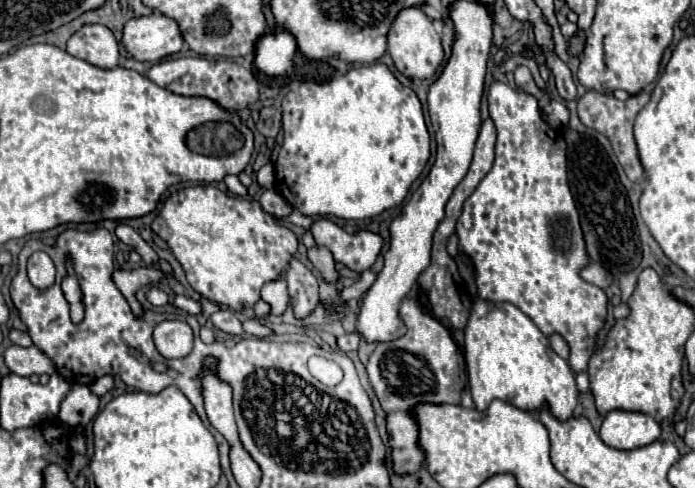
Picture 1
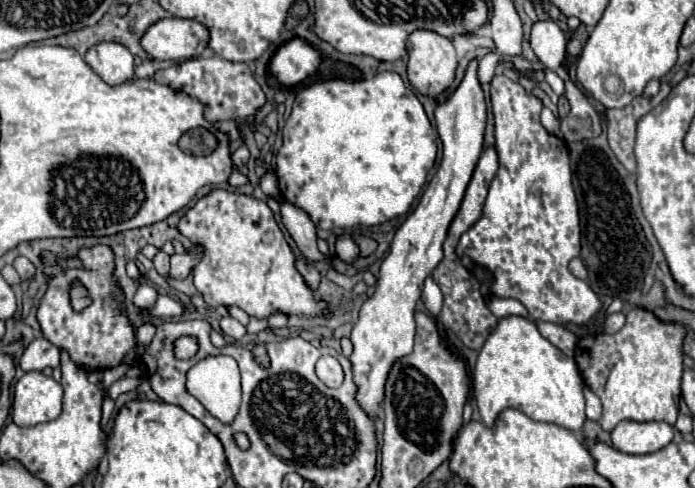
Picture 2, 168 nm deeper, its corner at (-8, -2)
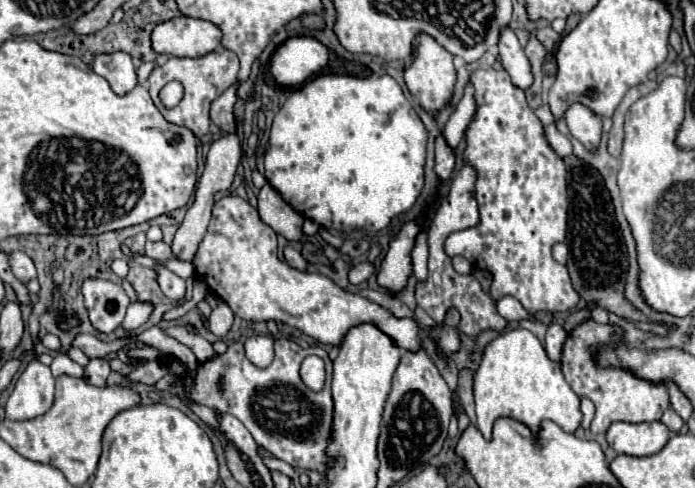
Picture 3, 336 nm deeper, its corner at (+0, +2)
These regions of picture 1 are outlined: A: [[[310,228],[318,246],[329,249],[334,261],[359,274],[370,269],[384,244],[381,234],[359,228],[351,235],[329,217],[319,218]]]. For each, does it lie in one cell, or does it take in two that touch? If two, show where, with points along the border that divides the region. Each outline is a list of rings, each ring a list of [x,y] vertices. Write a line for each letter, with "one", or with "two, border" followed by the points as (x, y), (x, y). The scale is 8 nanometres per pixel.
A: one

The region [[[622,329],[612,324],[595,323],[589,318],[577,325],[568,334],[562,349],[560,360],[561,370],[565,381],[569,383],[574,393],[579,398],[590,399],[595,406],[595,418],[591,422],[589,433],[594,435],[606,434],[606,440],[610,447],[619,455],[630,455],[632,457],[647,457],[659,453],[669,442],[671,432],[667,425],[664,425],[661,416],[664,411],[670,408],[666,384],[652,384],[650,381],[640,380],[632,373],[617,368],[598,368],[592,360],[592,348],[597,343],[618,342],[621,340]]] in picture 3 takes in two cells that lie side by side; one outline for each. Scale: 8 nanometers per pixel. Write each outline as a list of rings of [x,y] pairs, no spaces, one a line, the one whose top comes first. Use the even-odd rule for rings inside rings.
[[[589,318],[572,329],[563,345],[560,365],[565,381],[579,398],[587,398],[594,403],[596,413],[589,430],[589,433],[594,435],[606,434],[613,423],[661,420],[664,411],[670,408],[666,384],[652,384],[617,368],[598,368],[592,360],[591,350],[597,343],[618,342],[621,340],[621,334],[622,329],[618,326],[595,323]]]
[[[662,421],[618,422],[609,426],[606,440],[619,455],[647,457],[659,453],[669,442],[671,432]]]

